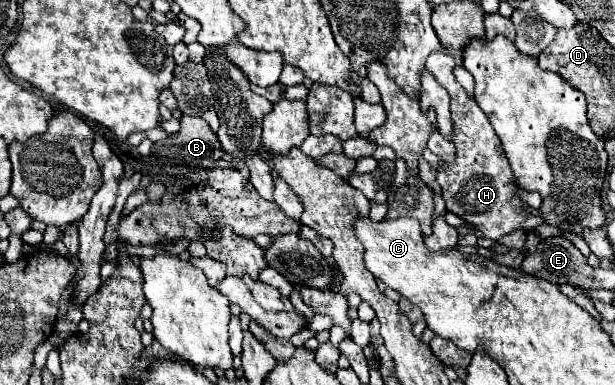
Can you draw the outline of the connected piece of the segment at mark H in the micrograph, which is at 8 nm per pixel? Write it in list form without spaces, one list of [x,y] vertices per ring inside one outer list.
[[[435,51],[427,59],[427,71],[451,95],[451,115],[455,123],[453,143],[457,149],[457,159],[453,165],[445,165],[443,169],[437,169],[437,181],[443,189],[447,211],[459,215],[467,223],[473,223],[477,231],[483,233],[483,237],[495,241],[519,229],[519,225],[529,217],[529,213],[523,211],[525,203],[515,195],[515,189],[519,187],[513,183],[511,169],[507,165],[499,137],[495,137],[495,131],[491,129],[487,115],[479,109],[475,99],[467,97],[463,87],[455,81],[453,69],[455,69],[455,61],[447,53]]]

